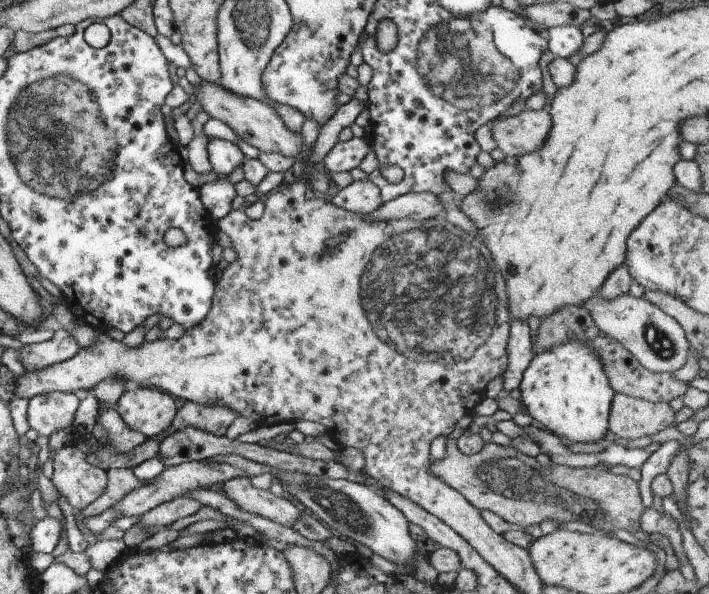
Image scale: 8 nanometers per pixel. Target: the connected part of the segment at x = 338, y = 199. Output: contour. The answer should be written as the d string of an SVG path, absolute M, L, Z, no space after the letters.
M369 180L354 181L342 188L332 198L332 205L337 208L366 216L374 213L382 204L381 191Z

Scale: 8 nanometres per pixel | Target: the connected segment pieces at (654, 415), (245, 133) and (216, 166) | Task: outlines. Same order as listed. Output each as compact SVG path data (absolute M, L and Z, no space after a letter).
M615 393L609 412L609 429L618 438L636 440L671 427L675 415L668 402L650 402Z
M202 80L200 88L193 86L196 99L202 109L213 119L226 123L240 138L249 145L258 148L261 152L278 153L282 157L294 158L304 150L301 132L292 132L278 116L271 105L263 104L257 99L244 99L227 92L220 83L208 83Z
M211 138L208 153L212 169L226 178L229 178L238 166L244 165L246 160L237 144L217 138Z

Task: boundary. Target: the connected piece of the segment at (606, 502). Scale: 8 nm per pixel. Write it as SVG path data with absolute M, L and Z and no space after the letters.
M448 436L446 442L446 456L442 460L433 459L430 462L430 472L438 476L444 484L457 490L472 506L479 511L487 510L501 516L512 526L526 528L540 525L545 520L554 520L561 523L583 522L595 528L595 532L602 532L612 537L618 529L624 529L636 535L640 530L640 516L644 506L638 490L639 482L627 475L615 475L613 470L600 470L599 468L572 468L550 463L550 466L541 466L536 458L526 456L514 447L485 443L484 448L472 456L462 454L457 446L457 440Z

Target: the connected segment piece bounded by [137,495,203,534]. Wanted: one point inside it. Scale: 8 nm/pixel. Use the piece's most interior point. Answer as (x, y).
(157, 519)

